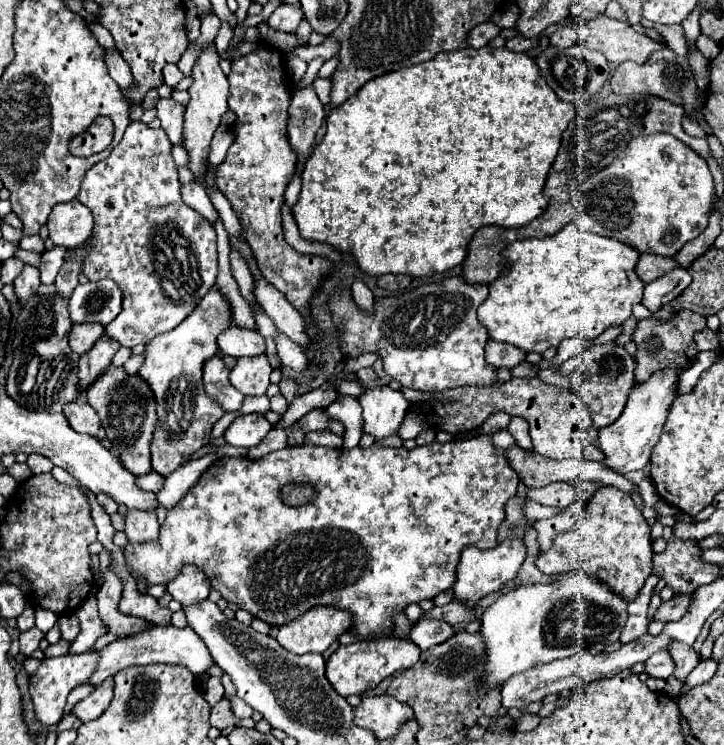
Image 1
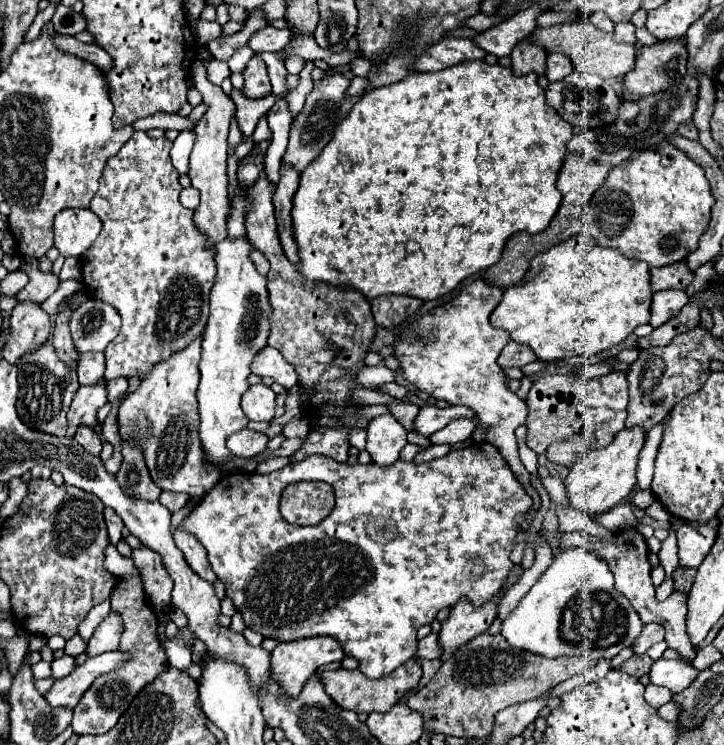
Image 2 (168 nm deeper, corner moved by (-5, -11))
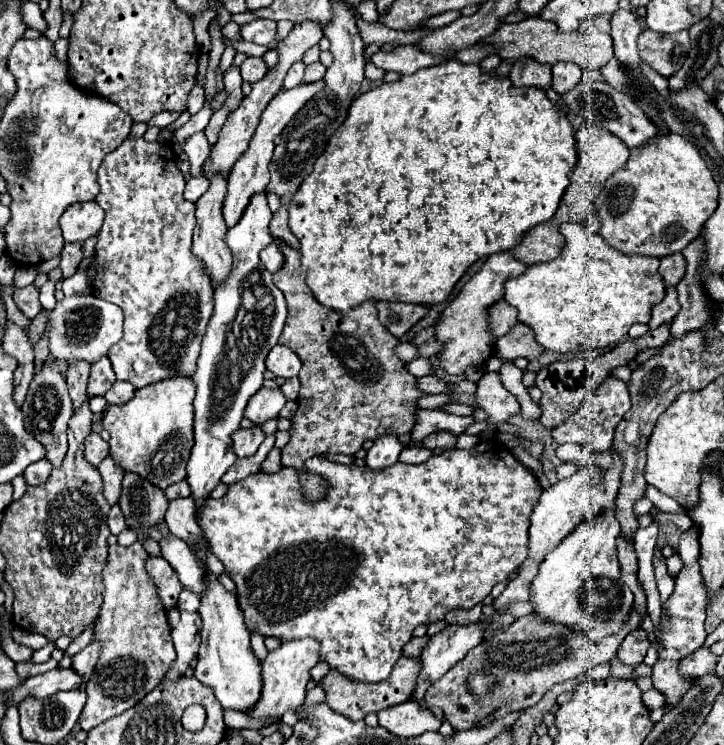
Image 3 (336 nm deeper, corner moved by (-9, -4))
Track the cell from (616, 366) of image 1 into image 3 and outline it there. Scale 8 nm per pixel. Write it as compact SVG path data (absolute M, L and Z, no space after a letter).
M608 376L596 388L596 392L584 400L580 410L572 418L568 418L564 424L560 424L558 428L552 430L552 440L556 444L586 444L594 452L608 452L608 450L612 450L612 438L614 438L616 424L624 418L624 414L628 410L630 410L628 384L614 376Z

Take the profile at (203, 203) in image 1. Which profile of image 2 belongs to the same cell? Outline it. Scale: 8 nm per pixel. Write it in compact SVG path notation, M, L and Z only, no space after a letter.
M194 187L182 189L182 193L180 193L180 203L182 203L186 209L194 209L194 207L200 203L200 193L198 193Z

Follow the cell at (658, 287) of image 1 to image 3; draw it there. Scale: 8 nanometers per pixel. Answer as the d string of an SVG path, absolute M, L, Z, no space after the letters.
M668 288L664 300L652 308L652 318L650 318L648 326L650 326L650 328L658 328L658 326L664 324L664 322L672 322L672 318L676 316L678 310L680 310L678 292L676 292L674 288Z

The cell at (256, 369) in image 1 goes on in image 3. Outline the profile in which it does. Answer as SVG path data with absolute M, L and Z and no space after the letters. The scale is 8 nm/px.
M260 388L248 402L248 408L244 412L244 416L248 420L252 420L256 426L260 426L262 422L276 418L278 412L284 408L286 398L282 394L280 388Z

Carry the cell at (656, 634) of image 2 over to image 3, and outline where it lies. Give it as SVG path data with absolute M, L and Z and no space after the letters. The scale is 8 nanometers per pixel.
M636 628L636 630L632 630L632 632L626 634L626 638L620 644L616 656L618 656L620 662L636 666L636 664L640 664L644 660L646 652L648 652L648 646L650 646L648 632L644 628Z

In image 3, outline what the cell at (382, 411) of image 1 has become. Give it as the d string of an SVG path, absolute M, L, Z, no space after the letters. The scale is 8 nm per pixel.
M388 434L388 436L380 436L378 440L374 440L374 446L368 450L366 454L366 466L368 468L386 468L398 462L398 456L402 452L402 442L398 440L396 434Z

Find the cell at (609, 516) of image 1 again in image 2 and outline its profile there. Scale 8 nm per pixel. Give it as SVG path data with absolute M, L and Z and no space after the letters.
M628 529L628 531L622 531L622 533L614 535L610 541L606 541L606 539L586 537L584 533L576 531L576 533L562 535L560 543L562 543L560 545L562 551L570 549L570 547L588 547L598 557L608 561L610 571L612 571L612 575L616 579L616 589L626 595L626 599L638 611L640 619L644 623L660 623L664 627L664 631L666 631L668 647L676 649L682 655L682 659L688 659L688 661L694 659L696 651L692 649L692 643L690 643L688 633L686 633L687 595L674 591L671 598L669 598L669 602L660 602L654 597L654 585L652 585L652 579L650 579L650 563L648 563L648 547L646 547L646 541L644 541L642 535L638 535L634 529Z

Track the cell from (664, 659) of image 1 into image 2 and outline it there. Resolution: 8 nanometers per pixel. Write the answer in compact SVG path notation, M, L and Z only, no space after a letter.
M658 659L650 667L650 683L668 687L672 693L680 693L686 689L698 675L692 663L684 663L684 659Z

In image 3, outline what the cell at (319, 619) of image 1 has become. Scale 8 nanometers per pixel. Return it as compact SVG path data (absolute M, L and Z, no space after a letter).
M300 638L300 640L288 640L288 642L282 642L276 650L272 650L272 652L268 652L268 656L262 660L262 696L260 696L260 704L256 704L256 708L252 708L252 712L248 712L248 714L252 714L254 718L276 718L276 720L280 720L282 718L282 714L284 712L288 712L288 710L294 710L294 708L298 708L300 704L304 704L304 698L306 698L306 684L308 684L308 680L310 680L310 670L316 666L316 662L320 660L320 642L316 642L314 638Z

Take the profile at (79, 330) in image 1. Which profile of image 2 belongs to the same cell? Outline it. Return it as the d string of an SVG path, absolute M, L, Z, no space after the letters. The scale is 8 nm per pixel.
M84 353L78 363L80 385L94 385L104 379L104 353Z

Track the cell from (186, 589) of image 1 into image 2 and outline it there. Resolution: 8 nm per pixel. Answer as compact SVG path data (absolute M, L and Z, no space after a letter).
M176 527L174 529L174 541L176 541L176 547L184 553L186 557L186 563L192 567L192 571L196 571L202 579L214 583L216 581L216 575L208 563L208 557L206 557L206 551L202 547L202 543L188 531L182 531L182 527Z

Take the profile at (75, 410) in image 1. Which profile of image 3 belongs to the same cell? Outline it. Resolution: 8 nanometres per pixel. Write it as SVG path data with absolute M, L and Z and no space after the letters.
M90 432L90 434L86 436L86 450L84 450L86 460L88 460L92 466L98 466L108 454L110 454L110 446L108 446L108 442L102 440L100 434Z

